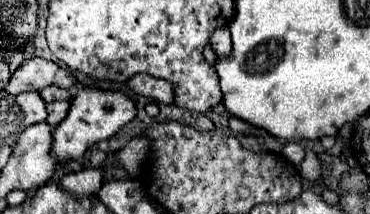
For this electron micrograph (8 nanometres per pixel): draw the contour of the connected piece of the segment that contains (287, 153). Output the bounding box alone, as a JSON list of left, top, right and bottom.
[282,143,304,165]

